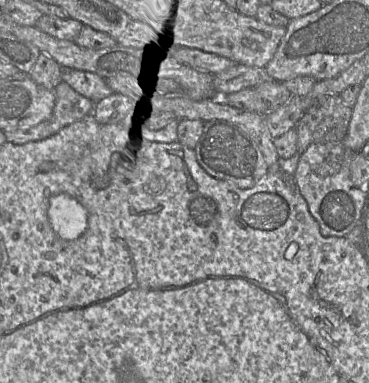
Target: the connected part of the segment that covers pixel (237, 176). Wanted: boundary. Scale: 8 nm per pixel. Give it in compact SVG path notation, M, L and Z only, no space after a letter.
M204 121L203 134L194 151L197 162L210 176L233 183L241 189L255 186L269 172L269 166L255 140L229 121Z

